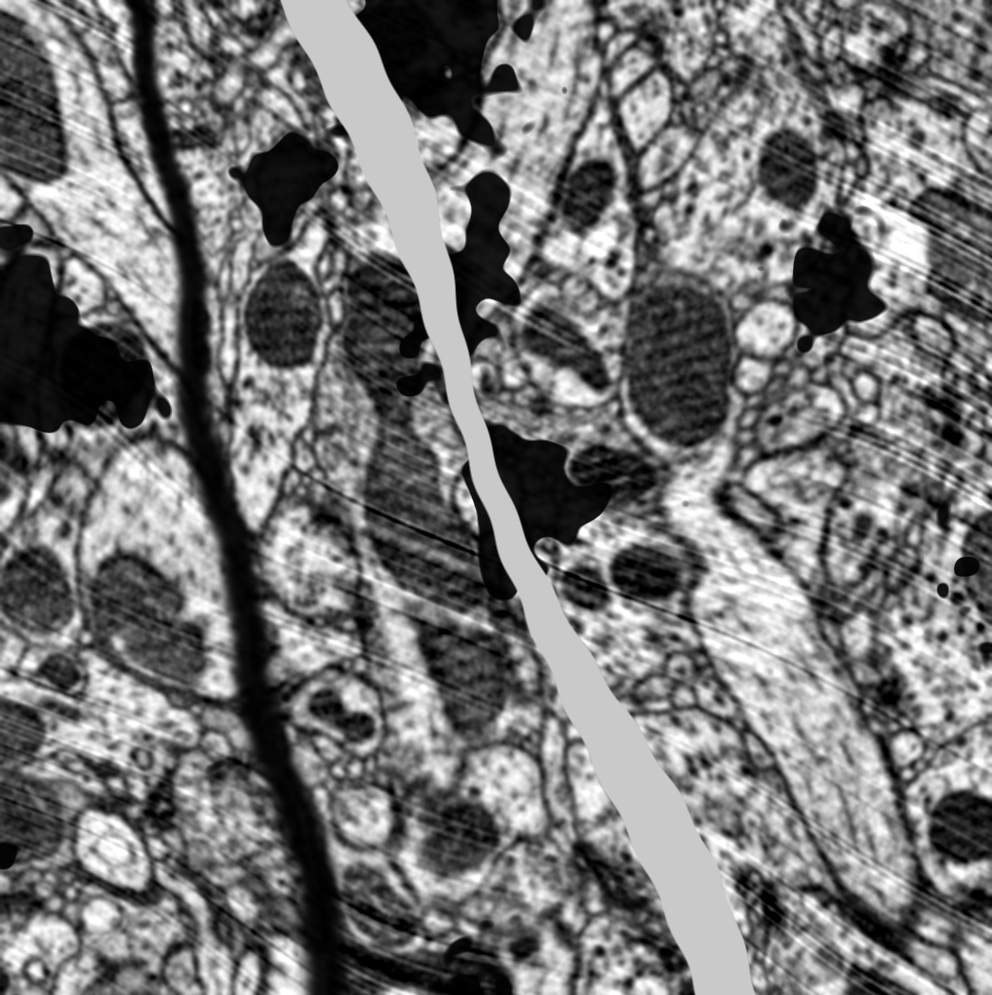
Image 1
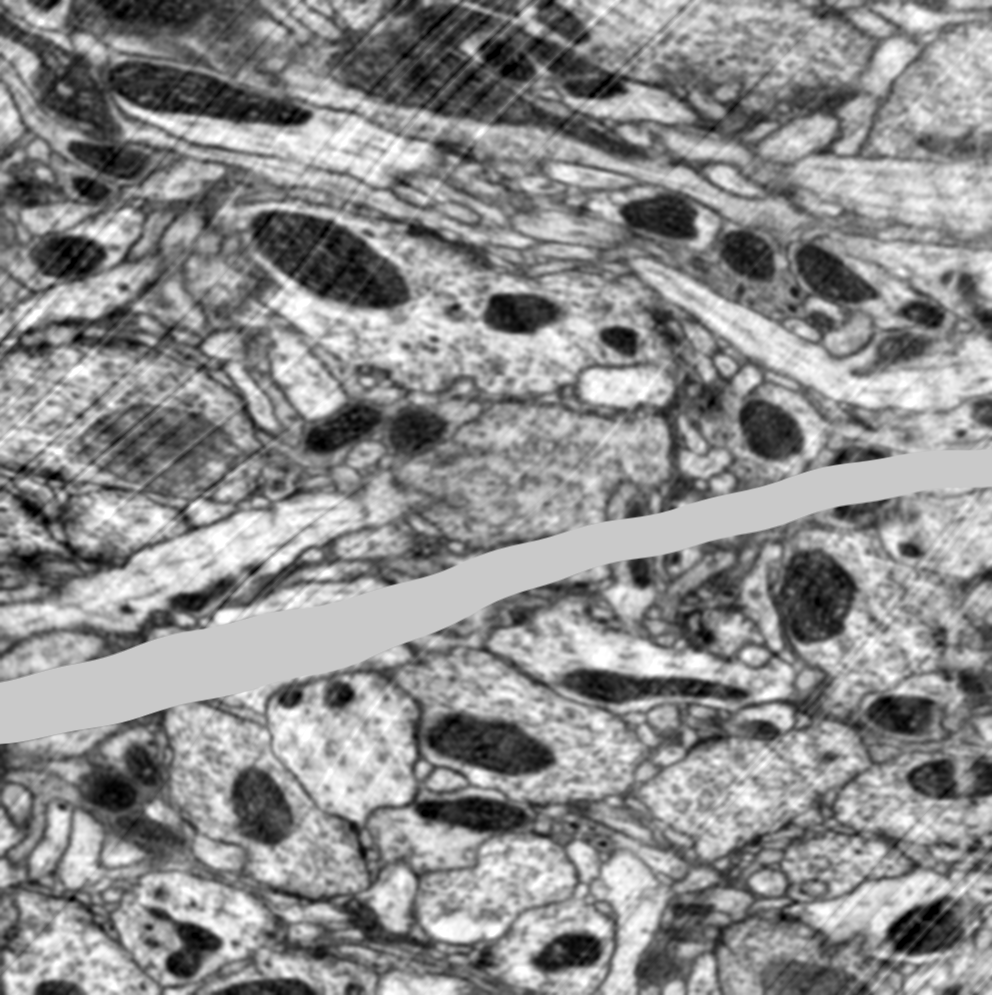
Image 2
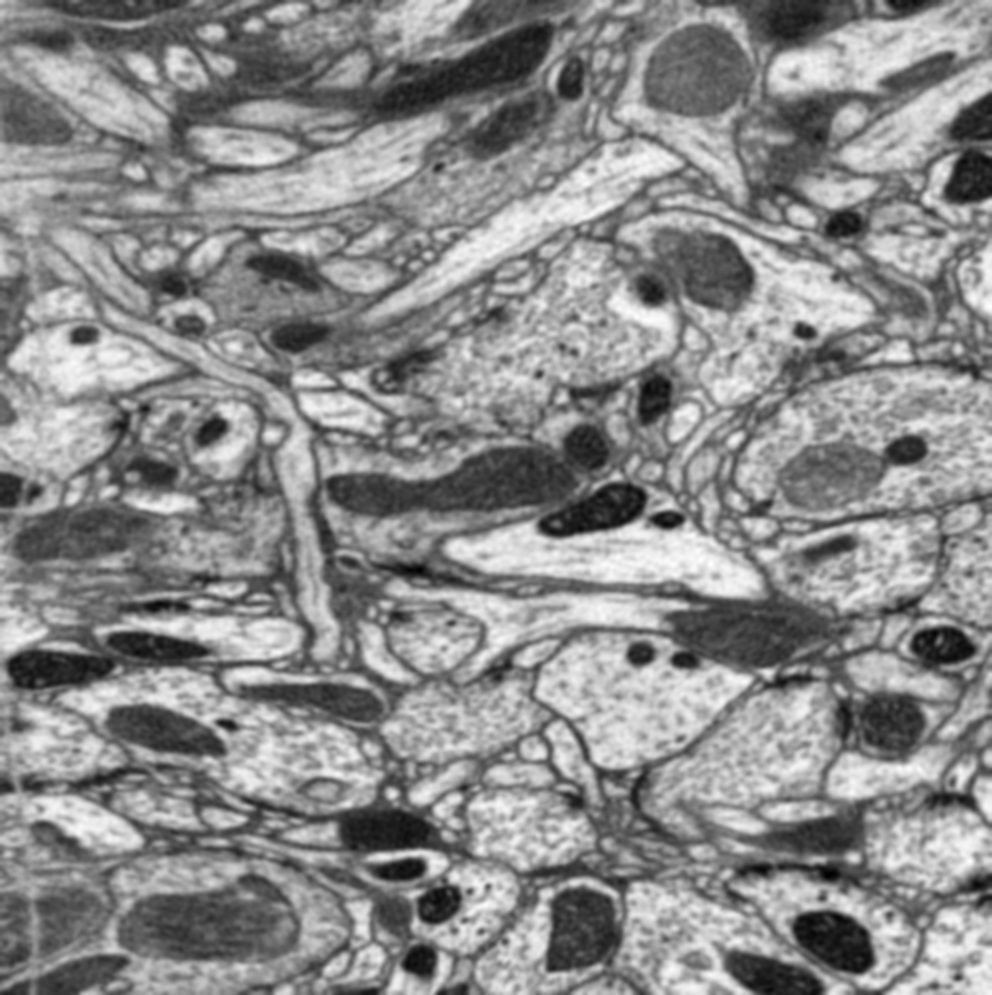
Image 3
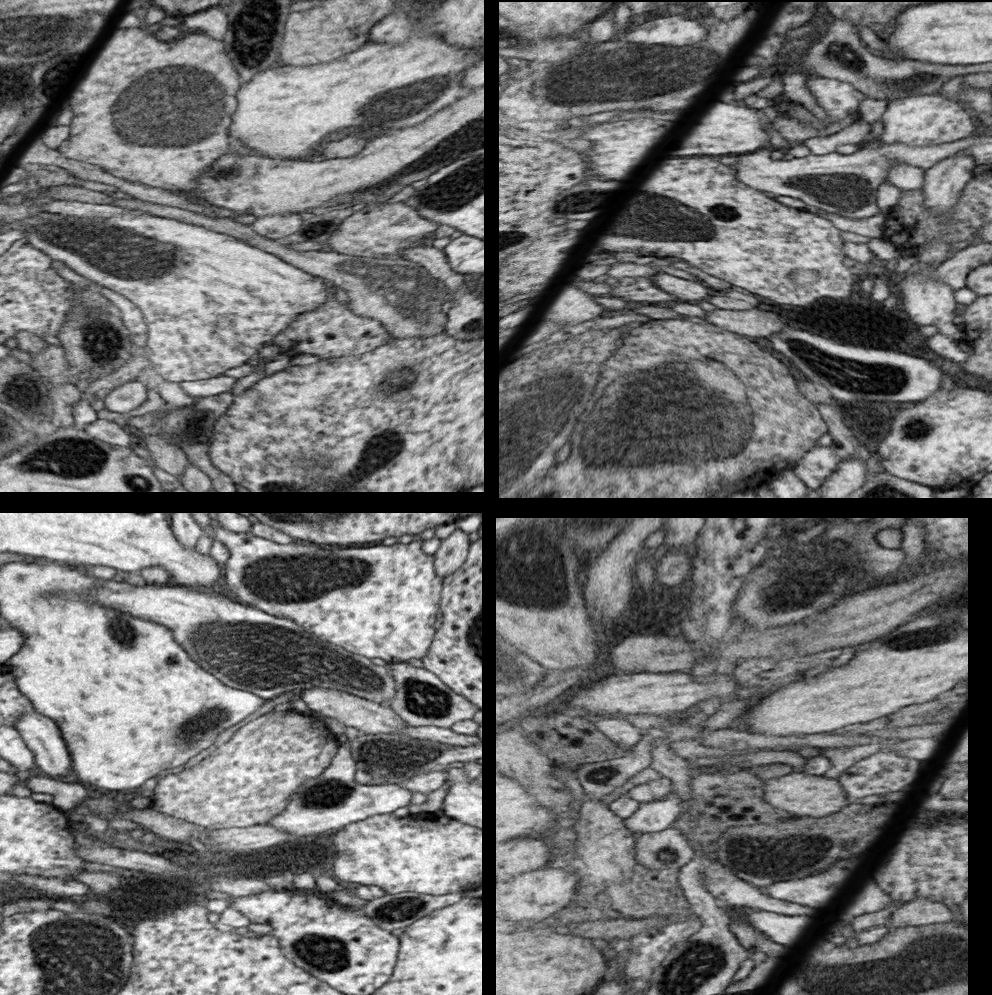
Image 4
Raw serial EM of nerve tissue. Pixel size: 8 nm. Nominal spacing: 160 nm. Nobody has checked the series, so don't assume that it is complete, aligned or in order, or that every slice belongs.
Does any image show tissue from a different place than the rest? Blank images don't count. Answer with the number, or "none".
1

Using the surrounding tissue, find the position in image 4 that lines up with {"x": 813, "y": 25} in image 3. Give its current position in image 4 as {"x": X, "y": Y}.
{"x": 304, "y": 53}

